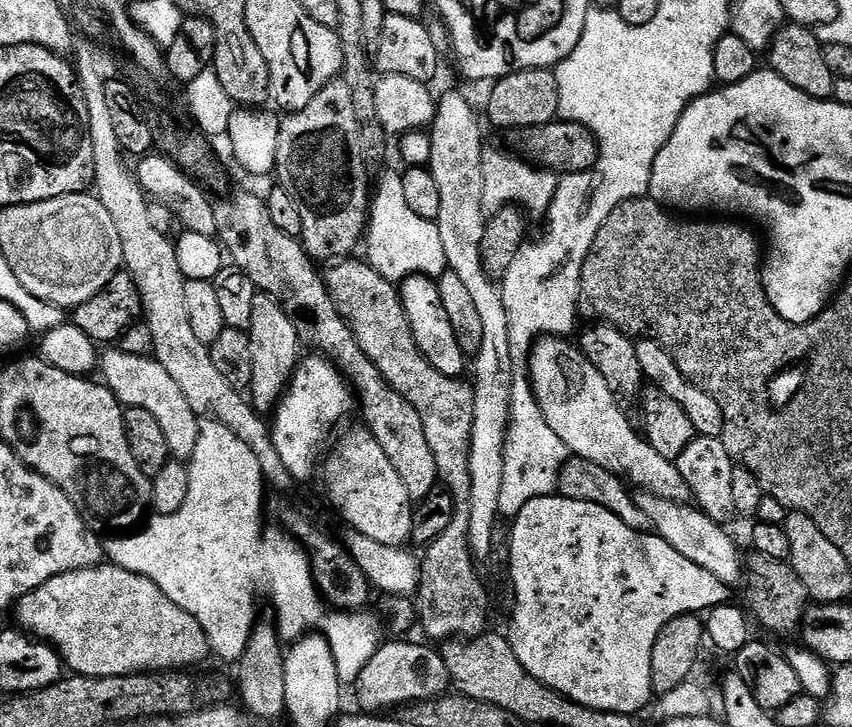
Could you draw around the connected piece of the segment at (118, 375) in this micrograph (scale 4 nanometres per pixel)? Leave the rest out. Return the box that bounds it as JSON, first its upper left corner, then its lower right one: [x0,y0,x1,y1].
[98,350,201,462]

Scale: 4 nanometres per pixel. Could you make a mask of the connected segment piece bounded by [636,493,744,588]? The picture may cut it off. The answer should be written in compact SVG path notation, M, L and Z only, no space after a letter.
M639 493L636 501L646 516L650 518L655 533L664 541L670 543L674 550L690 562L695 562L703 569L710 571L714 577L729 588L744 578L744 560L728 530L713 522L708 515L690 504L678 504L672 500L660 499L648 493Z

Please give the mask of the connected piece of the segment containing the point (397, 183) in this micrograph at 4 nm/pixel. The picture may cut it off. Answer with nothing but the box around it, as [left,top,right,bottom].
[366,171,447,284]

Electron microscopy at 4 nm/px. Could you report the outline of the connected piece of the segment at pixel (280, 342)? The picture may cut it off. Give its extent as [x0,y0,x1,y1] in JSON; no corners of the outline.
[250,294,302,414]

